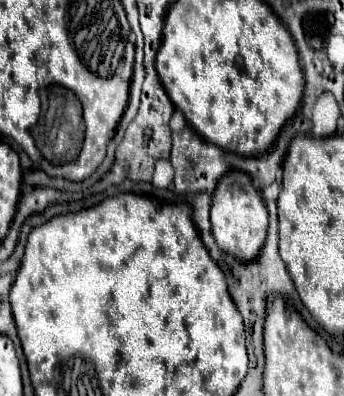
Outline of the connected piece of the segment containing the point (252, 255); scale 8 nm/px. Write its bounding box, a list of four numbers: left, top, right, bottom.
[210,171,268,263]

